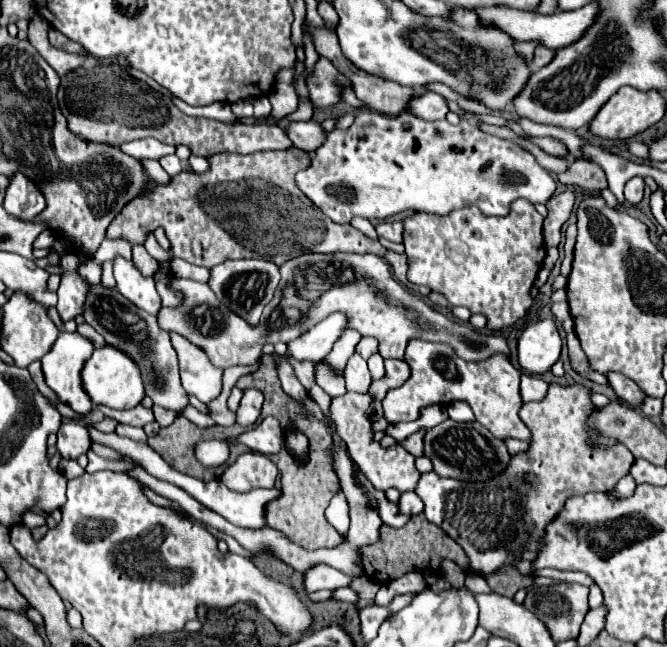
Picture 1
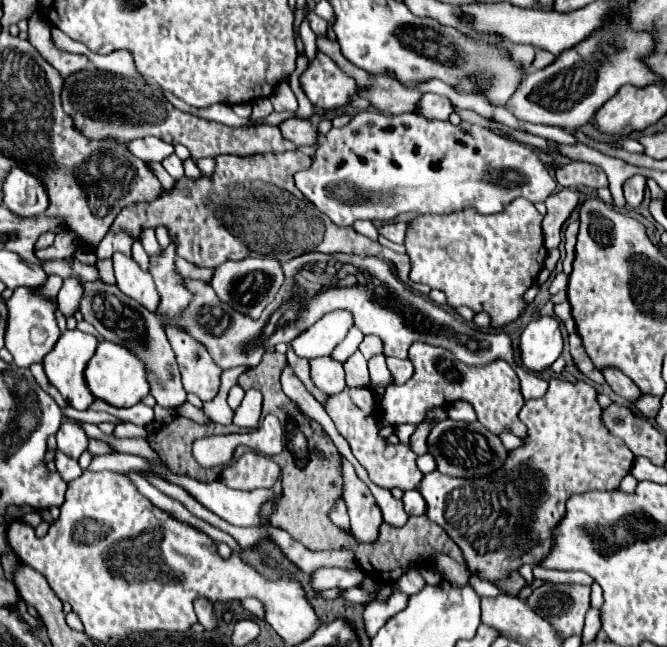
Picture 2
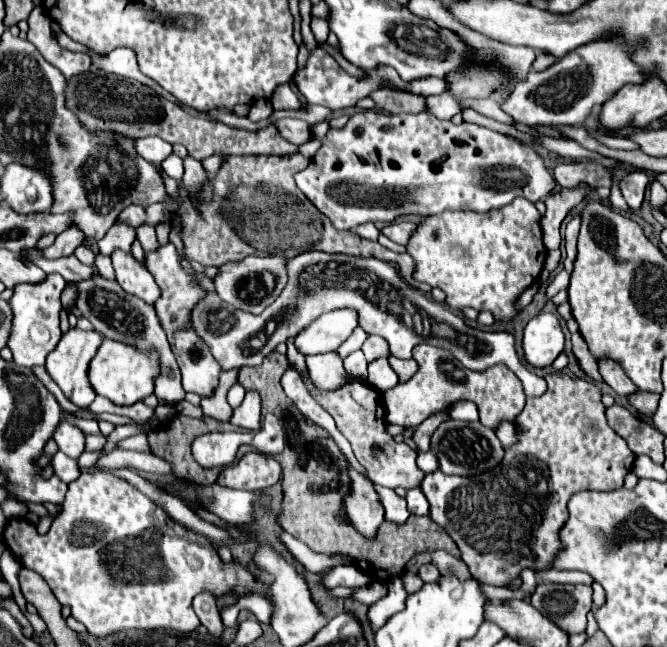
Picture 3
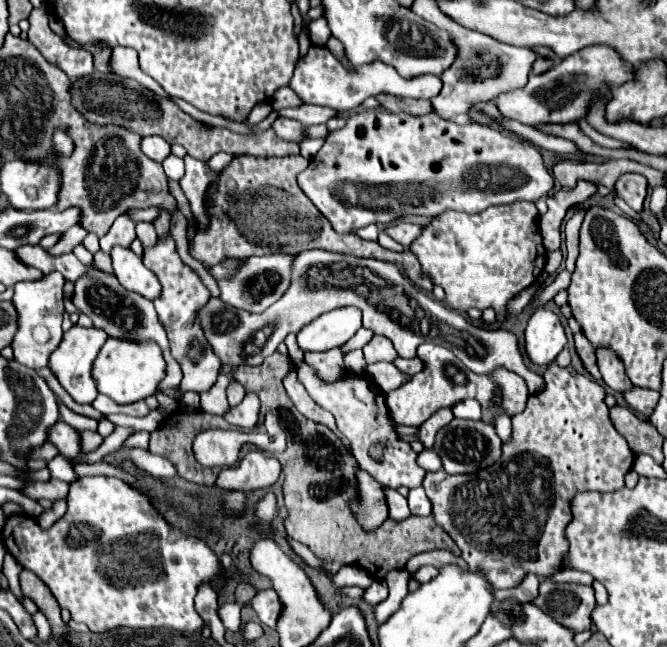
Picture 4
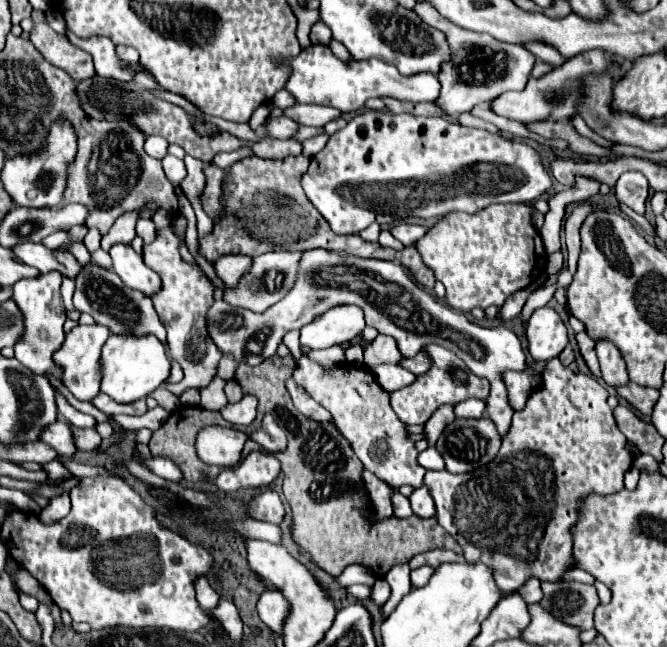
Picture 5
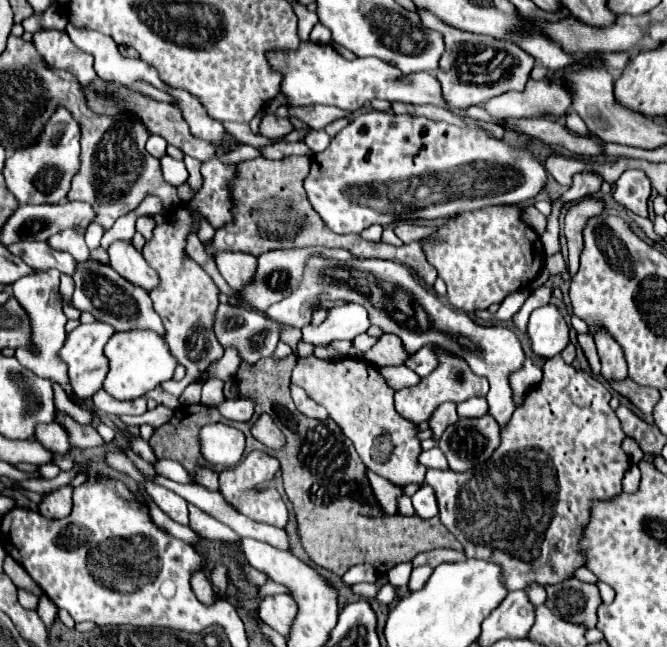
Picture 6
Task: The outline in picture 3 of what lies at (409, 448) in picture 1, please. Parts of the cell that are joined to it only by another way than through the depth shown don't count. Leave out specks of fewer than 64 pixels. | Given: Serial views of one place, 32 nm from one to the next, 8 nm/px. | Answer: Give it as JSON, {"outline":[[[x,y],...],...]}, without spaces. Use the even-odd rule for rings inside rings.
{"outline":[[[442,410],[440,414],[434,414],[432,418],[424,420],[420,426],[416,426],[416,430],[414,430],[414,434],[412,434],[412,440],[414,440],[416,448],[418,448],[418,452],[430,450],[428,444],[430,444],[430,436],[432,436],[436,424],[440,424],[440,422],[444,422],[444,420],[448,420],[448,418],[450,418],[450,416],[448,416],[448,410]]]}

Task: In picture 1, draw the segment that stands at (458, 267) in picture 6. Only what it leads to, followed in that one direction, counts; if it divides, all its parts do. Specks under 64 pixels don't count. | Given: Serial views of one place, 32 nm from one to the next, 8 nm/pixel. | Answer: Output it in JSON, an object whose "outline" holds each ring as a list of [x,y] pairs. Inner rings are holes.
{"outline":[[[524,198],[514,200],[510,214],[504,218],[484,216],[476,206],[458,208],[446,216],[432,216],[426,212],[416,212],[412,216],[406,216],[402,220],[404,226],[402,244],[408,256],[408,280],[412,284],[428,286],[430,290],[444,294],[450,306],[464,306],[472,314],[484,314],[488,320],[486,326],[488,330],[508,328],[516,324],[520,318],[524,318],[534,302],[530,290],[546,256],[542,222],[544,218]]]}

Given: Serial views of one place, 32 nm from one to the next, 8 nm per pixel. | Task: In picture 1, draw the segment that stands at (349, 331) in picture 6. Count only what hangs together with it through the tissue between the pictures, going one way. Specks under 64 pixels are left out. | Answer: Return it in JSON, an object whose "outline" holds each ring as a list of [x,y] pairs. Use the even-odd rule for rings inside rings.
{"outline":[[[328,316],[316,328],[308,330],[304,336],[288,342],[288,356],[294,360],[312,360],[320,362],[332,348],[332,344],[342,336],[344,332],[344,316]]]}

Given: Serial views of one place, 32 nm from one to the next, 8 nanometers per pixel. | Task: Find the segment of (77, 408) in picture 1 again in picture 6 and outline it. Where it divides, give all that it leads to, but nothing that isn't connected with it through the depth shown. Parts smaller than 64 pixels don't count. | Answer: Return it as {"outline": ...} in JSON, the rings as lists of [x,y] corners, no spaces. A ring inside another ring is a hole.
{"outline":[[[98,322],[80,324],[78,328],[74,328],[68,334],[58,358],[68,366],[68,380],[70,380],[70,386],[72,386],[72,392],[74,392],[76,398],[88,400],[102,388],[104,372],[108,372],[106,370],[106,360],[104,360],[104,344],[108,342],[108,338],[112,334],[114,334],[112,326],[98,324]]]}

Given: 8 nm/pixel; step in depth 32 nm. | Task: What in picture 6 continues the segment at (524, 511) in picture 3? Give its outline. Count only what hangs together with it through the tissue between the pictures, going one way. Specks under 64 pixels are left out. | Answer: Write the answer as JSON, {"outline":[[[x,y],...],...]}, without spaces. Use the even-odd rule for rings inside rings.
{"outline":[[[560,356],[548,358],[544,364],[544,378],[528,392],[524,404],[514,410],[508,428],[502,432],[502,444],[488,464],[480,464],[480,468],[462,474],[452,470],[426,472],[424,482],[434,488],[442,524],[464,546],[466,558],[488,560],[502,568],[502,582],[508,592],[522,590],[530,582],[546,586],[570,578],[572,572],[582,566],[578,538],[588,520],[590,502],[596,498],[612,498],[622,492],[622,478],[631,460],[622,450],[626,436],[608,400],[608,388],[592,374],[574,370],[564,364]]]}

